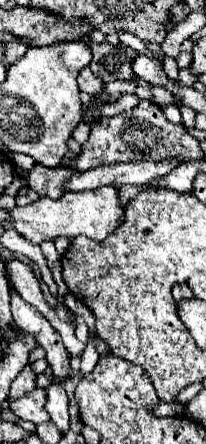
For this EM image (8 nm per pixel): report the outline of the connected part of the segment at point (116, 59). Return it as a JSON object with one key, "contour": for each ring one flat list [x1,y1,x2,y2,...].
{"contour":[[107,42,101,44,91,44,93,50,93,60,89,68,99,74,103,82,113,82,113,80,131,80,135,78,135,72,131,68,137,52,125,44,121,46,111,46]]}

